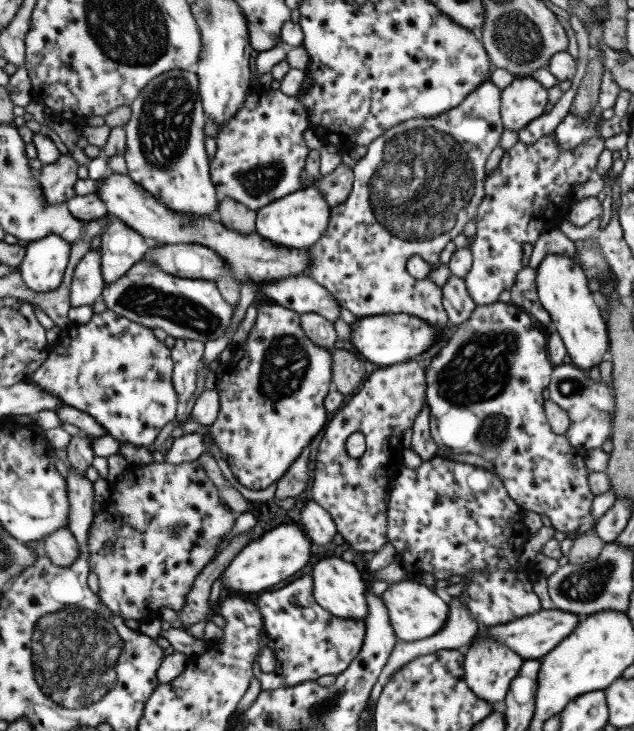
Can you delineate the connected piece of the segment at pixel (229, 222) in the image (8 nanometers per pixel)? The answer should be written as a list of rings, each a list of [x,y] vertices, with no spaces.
[[[224,199],[219,200],[217,217],[226,228],[240,234],[250,234],[255,231],[257,210],[252,210],[234,199]]]

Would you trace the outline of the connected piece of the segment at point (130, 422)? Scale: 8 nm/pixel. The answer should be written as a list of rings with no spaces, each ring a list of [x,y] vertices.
[[[106,310],[94,314],[87,324],[68,324],[58,344],[52,346],[50,354],[32,374],[28,384],[34,384],[40,390],[60,398],[64,405],[94,417],[107,430],[107,434],[119,442],[148,447],[153,444],[160,430],[175,419],[178,410],[178,396],[172,384],[172,373],[171,348],[156,338],[152,329]]]

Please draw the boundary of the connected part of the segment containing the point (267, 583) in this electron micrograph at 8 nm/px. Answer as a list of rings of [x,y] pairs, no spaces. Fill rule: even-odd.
[[[278,523],[262,530],[260,535],[248,543],[223,571],[223,593],[236,593],[256,597],[262,590],[294,576],[310,562],[310,539],[296,523]]]

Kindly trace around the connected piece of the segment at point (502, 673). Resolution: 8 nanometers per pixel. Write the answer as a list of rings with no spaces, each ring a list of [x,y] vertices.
[[[485,634],[483,638],[475,640],[464,649],[463,669],[466,684],[478,698],[490,703],[500,703],[505,700],[510,683],[513,678],[517,678],[523,662],[521,655]]]

